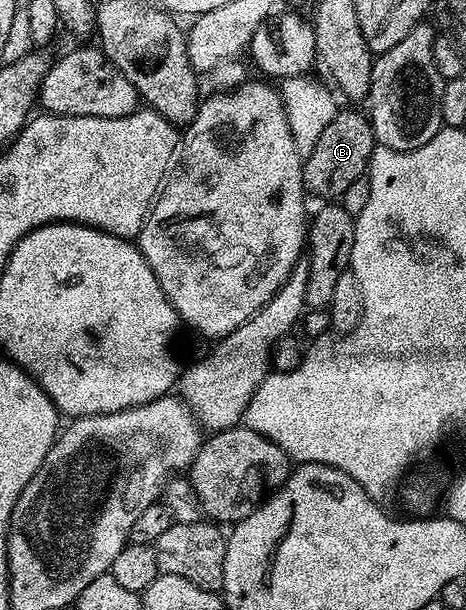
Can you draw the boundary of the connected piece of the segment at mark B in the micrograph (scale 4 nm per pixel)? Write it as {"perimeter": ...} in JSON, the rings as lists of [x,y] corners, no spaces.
{"perimeter":[[[337,111],[334,120],[319,134],[313,148],[304,157],[301,165],[301,180],[305,183],[306,193],[310,197],[340,198],[347,190],[347,186],[360,176],[366,175],[374,147],[373,123],[364,111]]]}

